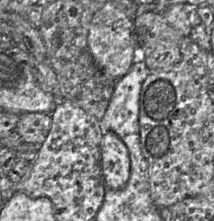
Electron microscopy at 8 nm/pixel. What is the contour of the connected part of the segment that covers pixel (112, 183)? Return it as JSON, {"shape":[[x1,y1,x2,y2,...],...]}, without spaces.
{"shape":[[104,131,101,142,101,170,106,187,123,188,130,177,129,152,124,142,111,131]]}

